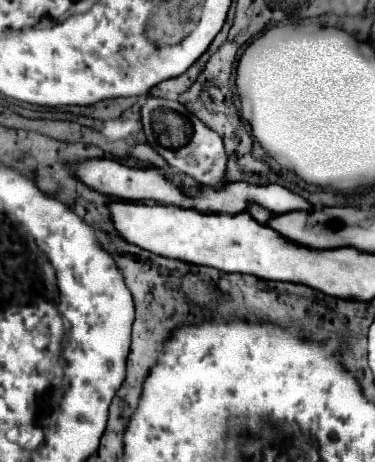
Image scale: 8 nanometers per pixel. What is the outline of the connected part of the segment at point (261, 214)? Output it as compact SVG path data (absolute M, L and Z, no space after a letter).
M248 203L248 209L246 209L258 223L262 223L262 225L266 225L270 219L272 219L272 211L268 211L268 209L264 209L262 205L258 205L258 203Z

